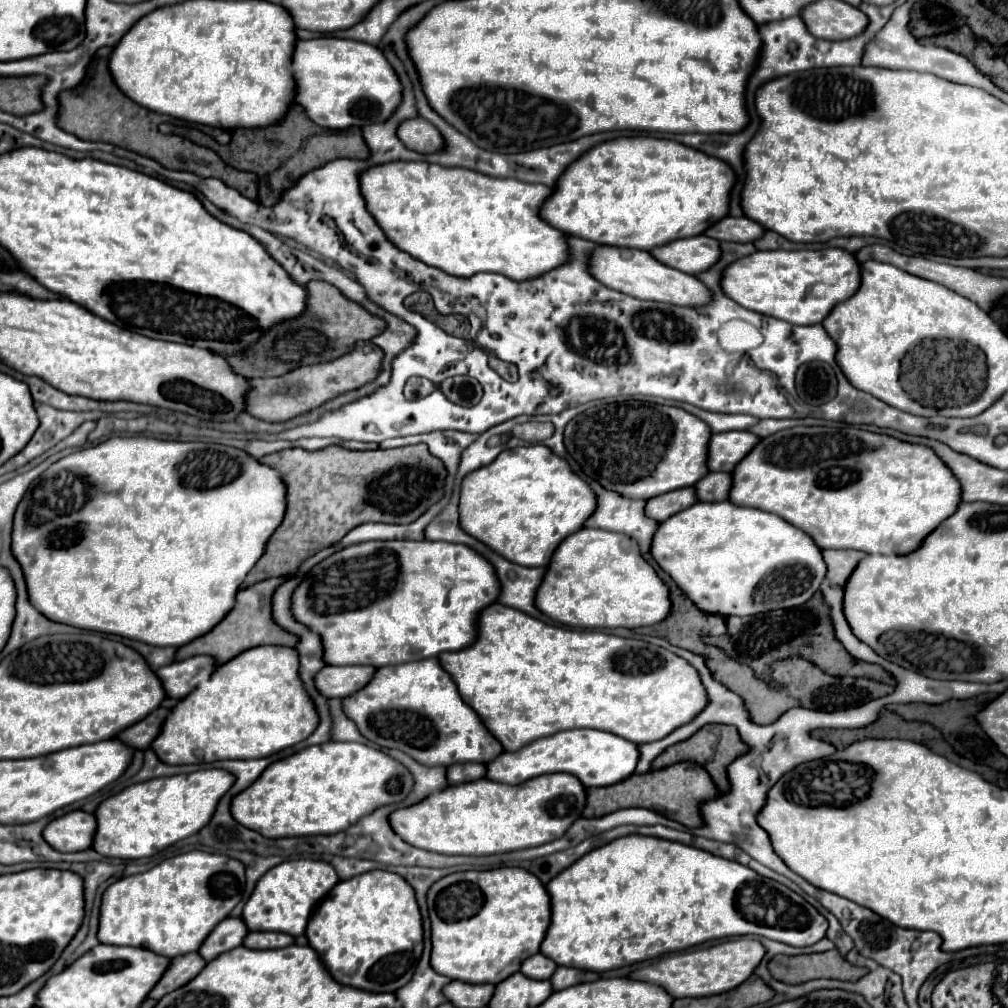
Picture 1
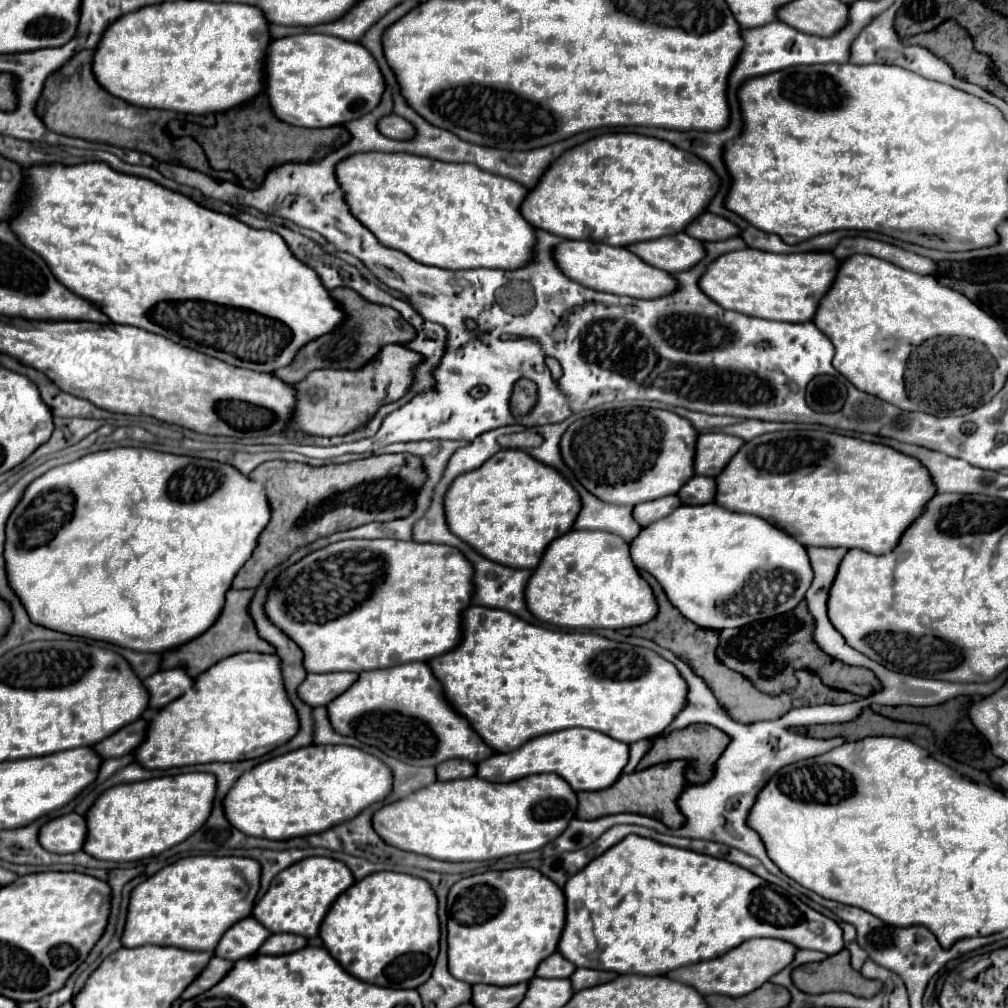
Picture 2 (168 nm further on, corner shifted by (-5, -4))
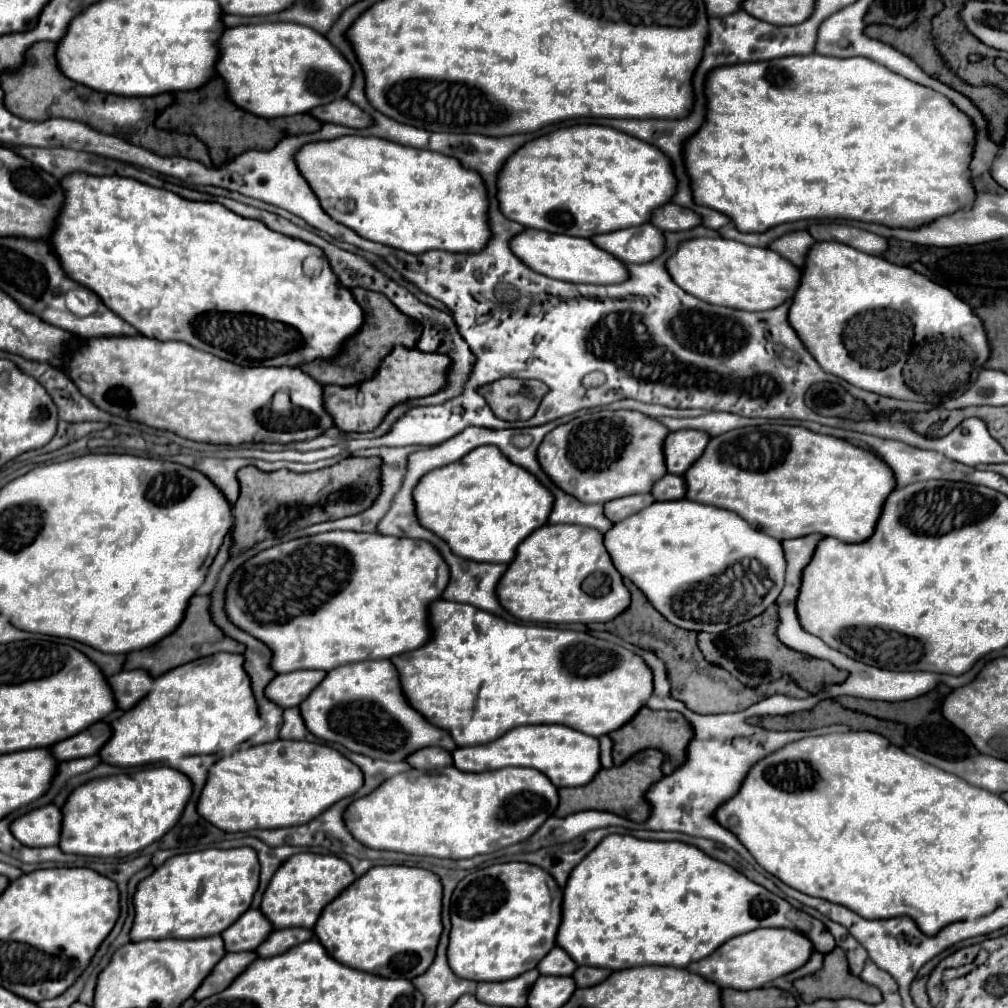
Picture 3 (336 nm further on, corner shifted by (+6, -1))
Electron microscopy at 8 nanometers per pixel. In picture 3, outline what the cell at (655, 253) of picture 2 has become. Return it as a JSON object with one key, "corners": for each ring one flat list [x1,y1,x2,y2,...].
{"corners":[[651,223,611,235,595,235,591,241,623,263,649,263,665,251,665,235]]}

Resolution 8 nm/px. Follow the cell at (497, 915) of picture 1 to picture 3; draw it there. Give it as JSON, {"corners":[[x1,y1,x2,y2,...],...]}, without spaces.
{"corners":[[499,863,485,869,475,869,463,877,453,891,451,909,451,933,447,959,455,975,476,982,500,982,513,979,533,969,555,947,557,927,561,923,563,893,555,879,541,867,529,863]]}

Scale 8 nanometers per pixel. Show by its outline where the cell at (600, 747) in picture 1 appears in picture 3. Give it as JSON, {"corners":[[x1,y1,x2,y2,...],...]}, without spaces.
{"corners":[[521,725,521,727,511,729,509,735,495,739,493,743,463,747,463,749,457,747,451,755,453,755,455,767,469,773,483,773,489,769,493,771,493,769,503,769,503,767,533,767,545,773,551,781,563,783,555,787,587,785,601,769,599,741,567,725]]}

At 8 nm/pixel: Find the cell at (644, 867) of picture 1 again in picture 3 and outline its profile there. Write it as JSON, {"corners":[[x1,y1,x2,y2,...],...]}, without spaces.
{"corners":[[609,835,607,839,603,839,595,851,591,851,591,855,587,855,587,859,583,859,583,863,579,863,579,867,575,867,575,871,571,871,569,879,567,879,567,887,563,889,563,919,561,919,561,927,557,933,557,945,563,947,563,951,567,951,567,955,571,955,571,959,577,965,591,965,591,967,605,967,611,971,617,969,629,969,629,967,637,967,637,965,671,965,671,967,687,967,693,961,701,961,703,957,711,955,717,947,721,947,725,941,729,941,731,937,737,937,741,933,749,933,753,929,761,929,761,927,781,927,781,929,793,929,803,933,815,947,815,951,819,953,829,953,835,947,835,939,833,935,827,931,827,927,819,921,809,917,805,911,799,911,795,907,791,907,791,925,789,925,789,903,777,895,773,895,771,891,767,891,763,885,753,883,751,879,747,879,743,873,739,873,737,869,729,867,727,863,721,863,709,855,705,855,703,851,699,851,693,845,681,843,681,841,643,841,631,835]]}

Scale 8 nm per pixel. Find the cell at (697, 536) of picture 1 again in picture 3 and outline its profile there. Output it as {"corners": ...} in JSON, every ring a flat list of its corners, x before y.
{"corners":[[657,501,651,507,615,523,605,533,605,547,613,565,629,577,653,603,653,607,673,625,691,631,721,633,743,619,761,615,773,605,785,585,785,559,781,541,753,529,745,519,727,509,699,505,695,501]]}

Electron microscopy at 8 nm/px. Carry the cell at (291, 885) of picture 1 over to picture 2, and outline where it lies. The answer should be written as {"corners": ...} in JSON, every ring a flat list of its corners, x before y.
{"corners":[[304,858,290,868,282,870,270,884,264,898,254,906,254,918,270,932,292,932,306,938,318,936,320,924,330,910,332,902,354,884,350,868,332,858]]}

